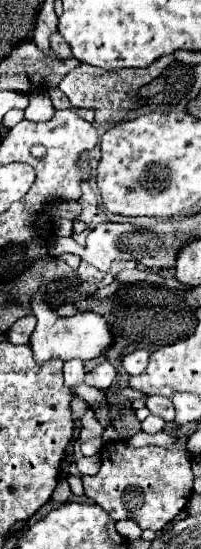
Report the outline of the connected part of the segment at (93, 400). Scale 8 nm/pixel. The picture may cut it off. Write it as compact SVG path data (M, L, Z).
M79 384L75 390L73 390L79 398L83 398L91 408L101 408L105 404L105 392L97 390L97 388L91 388L87 384Z

